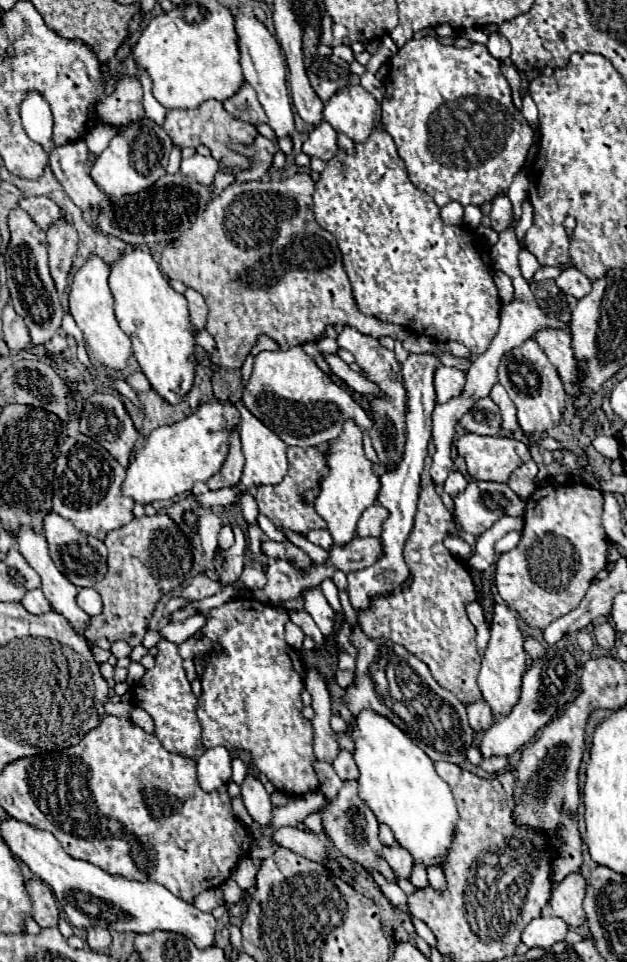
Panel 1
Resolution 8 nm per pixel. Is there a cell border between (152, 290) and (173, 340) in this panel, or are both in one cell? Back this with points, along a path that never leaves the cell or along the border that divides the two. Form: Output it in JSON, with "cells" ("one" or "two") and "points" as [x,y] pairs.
{"cells":"one","points":[[169,336]]}

